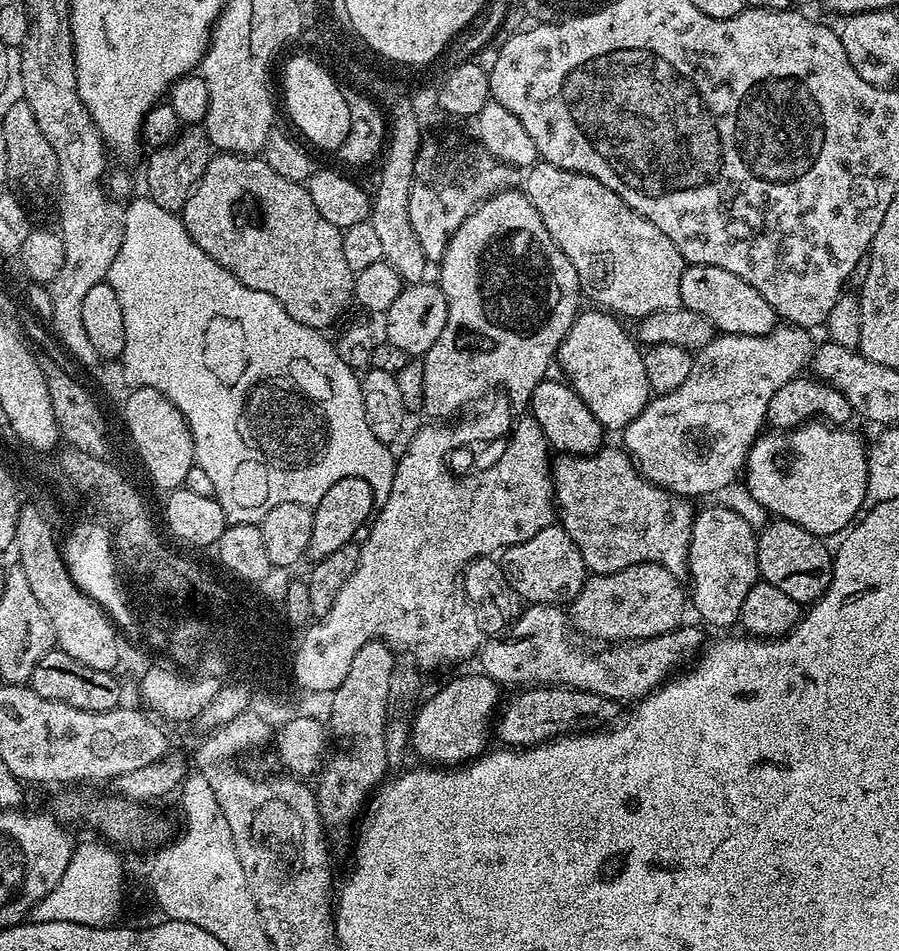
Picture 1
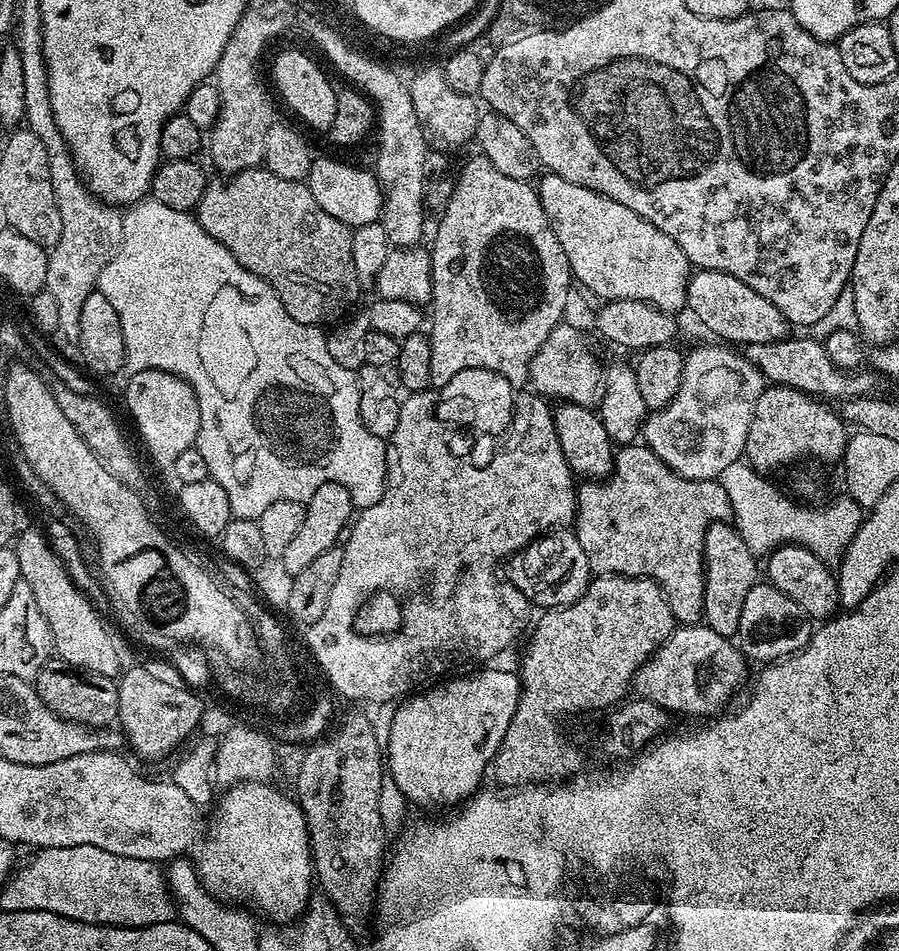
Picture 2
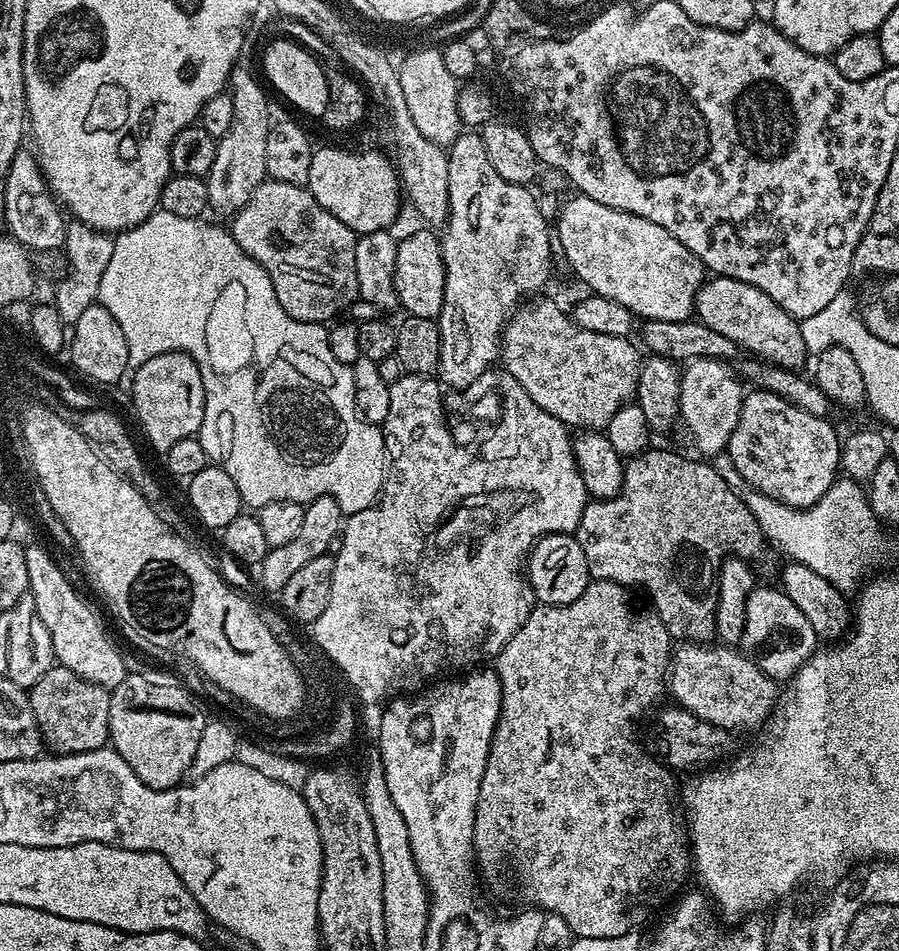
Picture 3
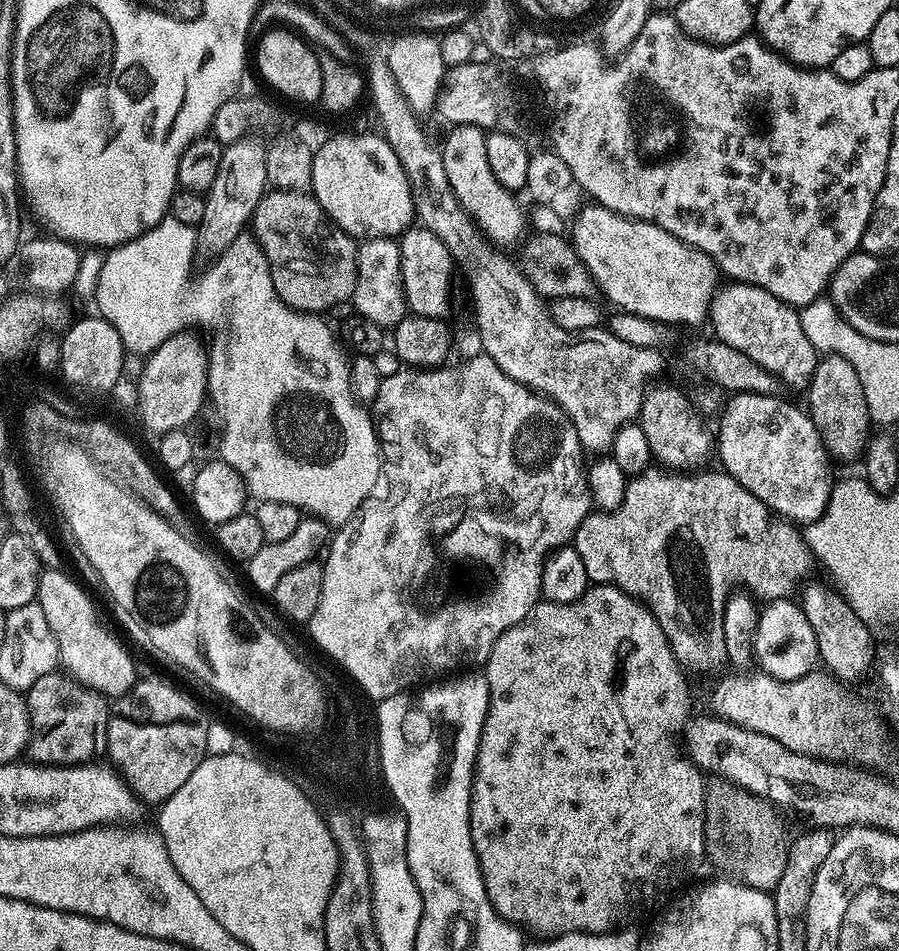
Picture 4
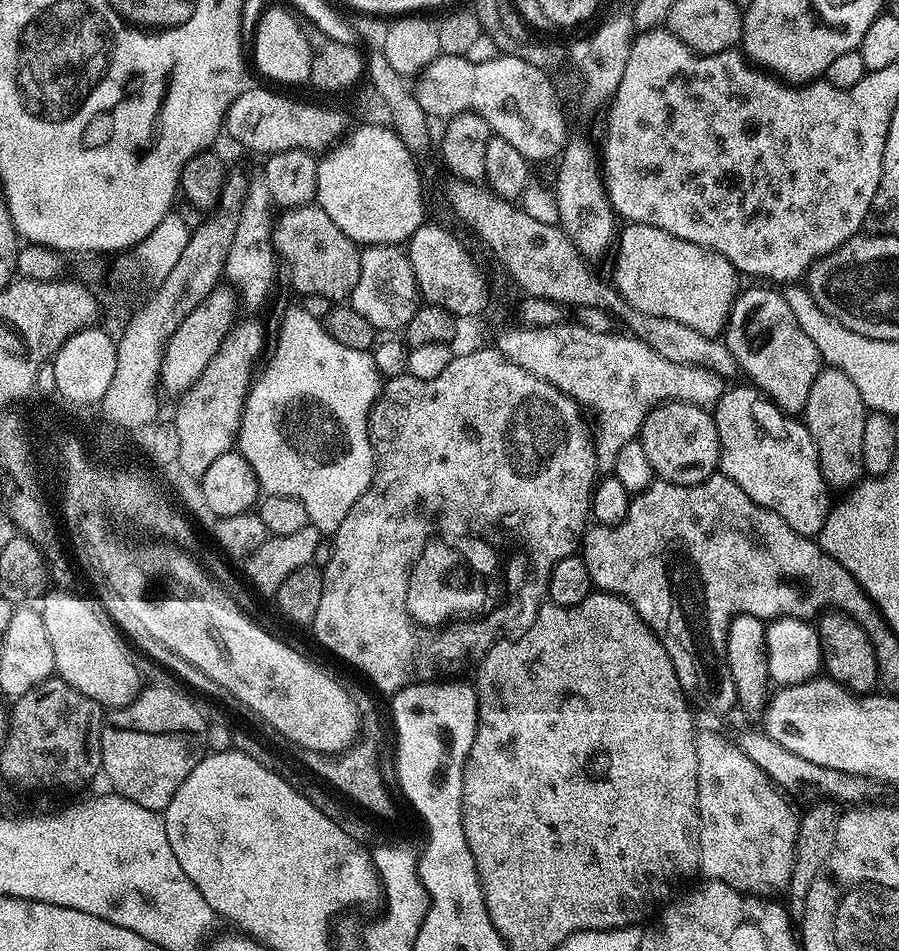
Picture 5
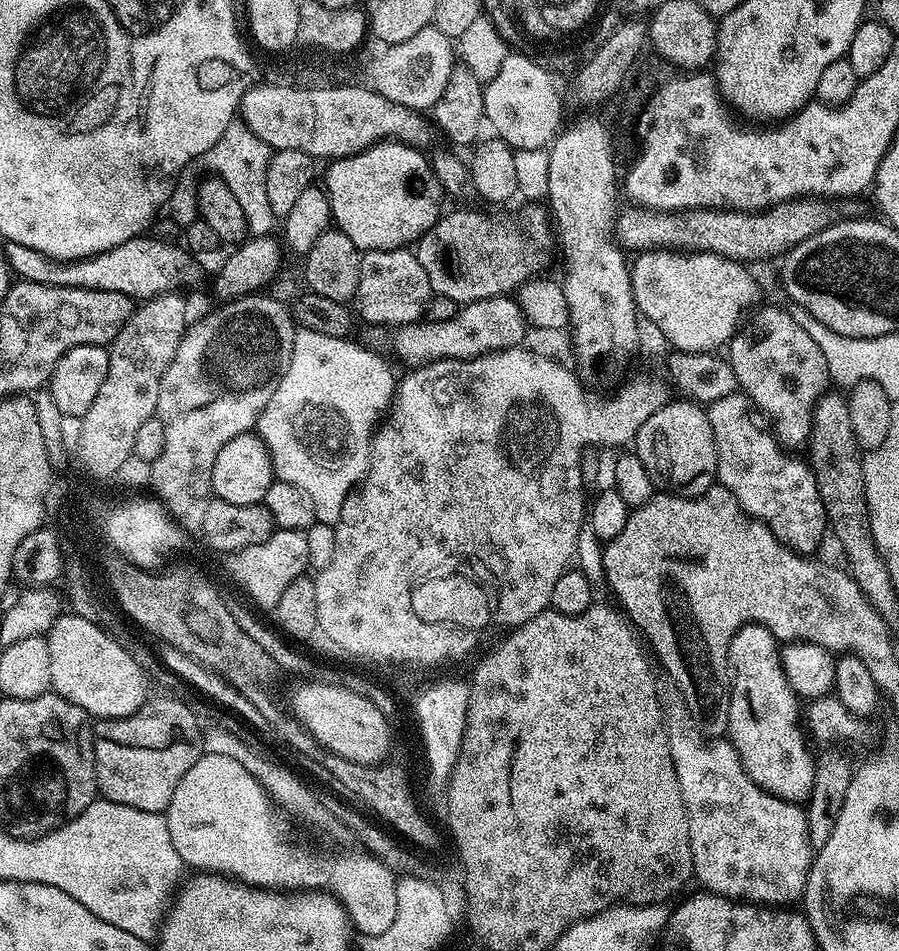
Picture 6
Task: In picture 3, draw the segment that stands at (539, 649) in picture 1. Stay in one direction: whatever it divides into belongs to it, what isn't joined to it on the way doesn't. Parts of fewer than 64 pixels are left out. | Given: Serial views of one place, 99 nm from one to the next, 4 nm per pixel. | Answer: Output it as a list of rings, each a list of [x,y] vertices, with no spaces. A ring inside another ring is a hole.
[[[681,643],[670,657],[670,667],[666,672],[667,691],[679,707],[693,712],[715,728],[759,729],[777,707],[777,681],[766,675],[743,651],[732,646],[712,647],[708,644]]]

